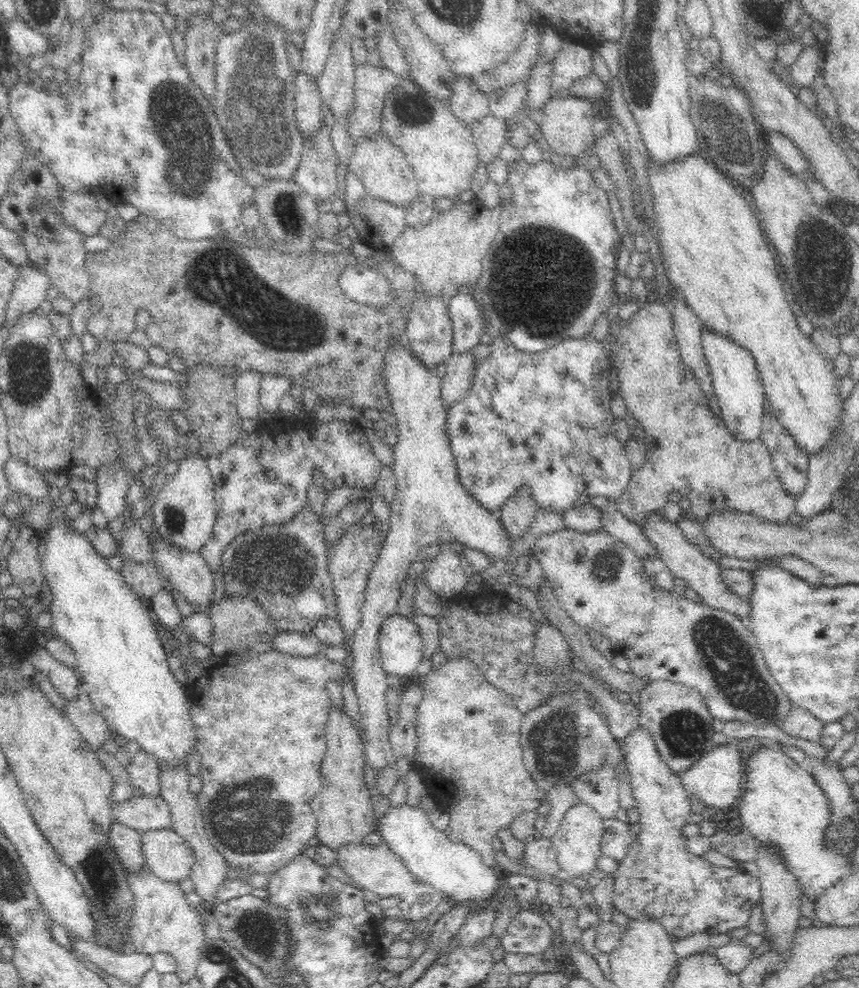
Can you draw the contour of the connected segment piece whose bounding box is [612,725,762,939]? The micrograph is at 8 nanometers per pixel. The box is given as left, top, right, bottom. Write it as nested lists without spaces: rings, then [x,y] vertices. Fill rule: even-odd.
[[[638,725],[622,742],[627,776],[630,778],[633,798],[640,811],[640,835],[632,843],[630,852],[619,862],[614,879],[613,905],[615,910],[629,919],[651,916],[659,920],[668,934],[676,938],[704,932],[712,935],[724,934],[734,928],[748,926],[752,911],[760,906],[761,885],[758,877],[748,875],[741,868],[725,869],[710,865],[703,856],[696,856],[686,848],[687,839],[682,834],[686,818],[693,812],[688,793],[682,787],[677,773],[661,759],[652,733]]]

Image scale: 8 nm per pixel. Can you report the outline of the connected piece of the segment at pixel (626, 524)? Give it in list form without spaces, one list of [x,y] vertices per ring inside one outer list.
[[[615,505],[600,511],[600,530],[631,548],[639,558],[655,554],[652,543],[644,537],[640,525],[628,520]]]

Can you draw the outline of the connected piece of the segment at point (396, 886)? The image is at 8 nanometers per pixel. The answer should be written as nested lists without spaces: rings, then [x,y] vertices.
[[[384,842],[368,846],[365,844],[348,844],[336,850],[333,854],[342,871],[354,881],[356,887],[384,898],[402,898],[399,904],[403,917],[412,924],[427,920],[428,916],[436,910],[442,902],[440,892],[431,888],[428,884],[419,882],[408,870],[402,859]]]

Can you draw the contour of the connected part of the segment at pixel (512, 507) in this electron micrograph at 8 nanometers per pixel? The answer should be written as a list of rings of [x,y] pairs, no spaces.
[[[518,491],[503,504],[498,512],[498,519],[510,539],[510,544],[519,541],[529,531],[536,515],[536,505],[530,491]]]

